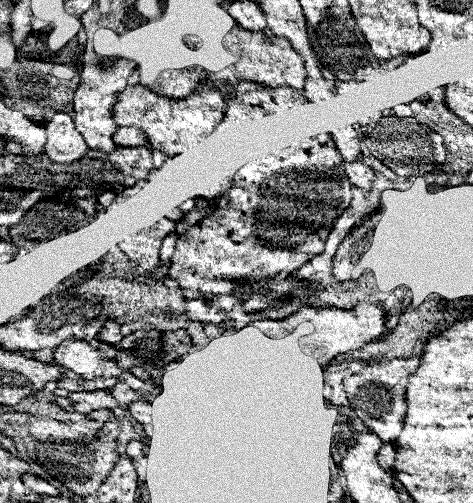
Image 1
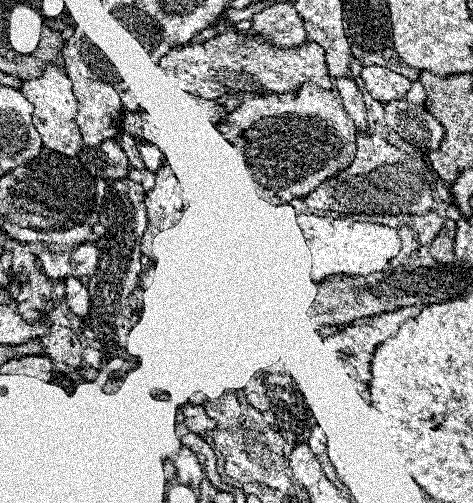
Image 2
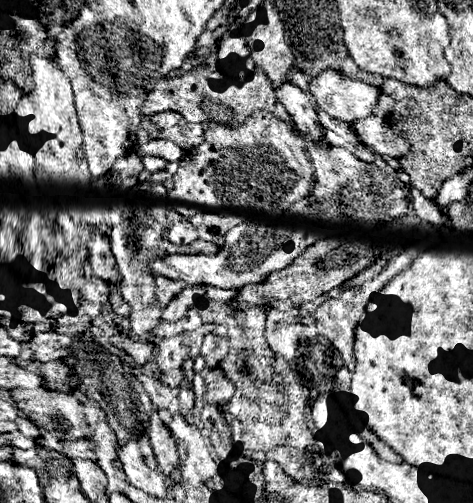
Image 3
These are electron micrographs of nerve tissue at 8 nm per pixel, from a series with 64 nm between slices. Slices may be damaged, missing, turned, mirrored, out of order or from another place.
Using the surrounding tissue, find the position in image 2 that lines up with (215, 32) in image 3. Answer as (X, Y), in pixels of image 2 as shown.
(251, 5)

